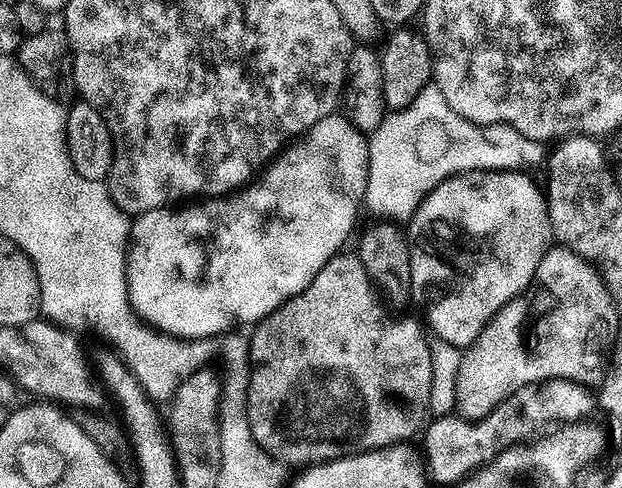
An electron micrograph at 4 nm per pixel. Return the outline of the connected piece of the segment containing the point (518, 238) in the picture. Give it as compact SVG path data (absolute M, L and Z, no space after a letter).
M468 170L466 174L456 174L455 176L451 176L447 180L443 180L443 184L439 184L437 187L430 192L425 199L419 204L419 208L416 212L413 213L413 217L409 219L407 223L407 241L411 247L411 253L409 255L409 273L407 275L407 281L409 283L409 289L411 291L412 297L417 298L417 302L419 305L425 309L425 318L424 321L427 323L429 321L429 326L431 329L437 333L436 337L443 342L450 342L453 346L458 348L464 348L470 345L477 338L479 332L486 323L489 322L489 319L493 318L494 315L497 314L498 308L502 305L505 305L510 301L512 297L516 297L521 291L529 288L530 284L533 281L533 277L535 276L535 268L539 268L539 260L543 260L543 256L547 251L549 251L551 243L554 241L553 237L553 229L551 228L551 220L549 219L549 204L545 200L545 192L544 189L540 185L536 186L535 183L532 182L530 175L528 173L519 171L519 170Z

